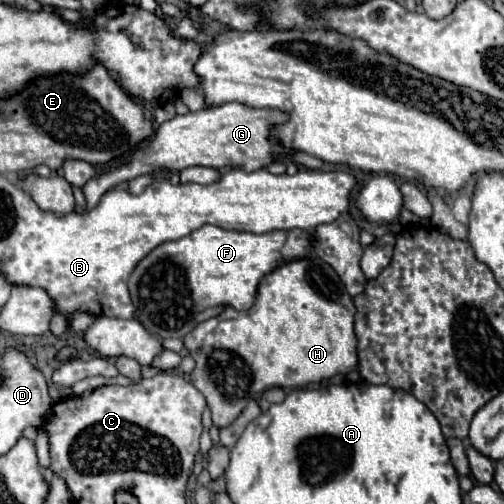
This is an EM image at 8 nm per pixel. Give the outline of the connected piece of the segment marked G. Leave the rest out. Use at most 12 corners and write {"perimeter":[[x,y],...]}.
{"perimeter":[[208,107],[162,123],[126,163],[98,171],[86,207],[156,169],[256,171],[280,147],[275,109]]}

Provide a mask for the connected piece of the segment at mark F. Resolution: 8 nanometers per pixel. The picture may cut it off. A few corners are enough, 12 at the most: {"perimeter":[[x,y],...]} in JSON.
{"perimeter":[[202,225],[128,281],[136,317],[182,339],[252,307],[260,279],[310,255],[302,229]]}

